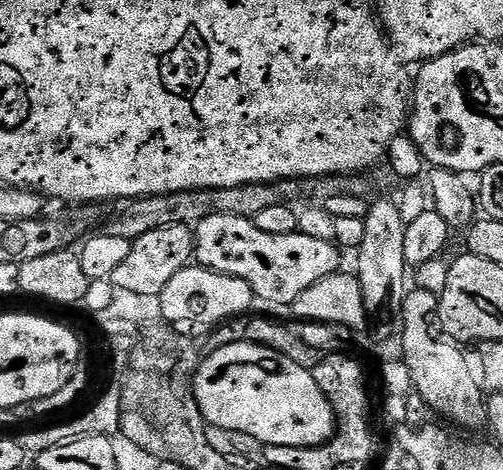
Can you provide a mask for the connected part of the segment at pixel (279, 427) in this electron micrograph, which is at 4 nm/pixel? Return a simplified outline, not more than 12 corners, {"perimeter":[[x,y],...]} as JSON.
{"perimeter":[[249,339],[193,372],[207,425],[279,450],[336,432],[313,371]]}

